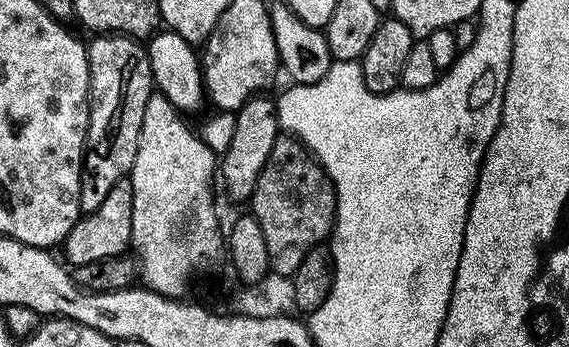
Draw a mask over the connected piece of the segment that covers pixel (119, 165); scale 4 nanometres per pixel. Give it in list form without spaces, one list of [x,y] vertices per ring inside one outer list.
[[[97,34],[92,38],[94,40],[91,42],[88,41],[87,44],[87,51],[89,53],[89,134],[81,174],[81,189],[79,190],[79,206],[81,207],[82,213],[85,214],[99,210],[99,205],[106,200],[111,186],[115,186],[115,182],[126,179],[129,173],[133,171],[133,163],[135,162],[135,154],[137,153],[137,140],[141,137],[141,127],[143,126],[143,110],[147,106],[149,97],[154,95],[155,92],[153,71],[149,65],[149,54],[146,45],[140,39],[124,34]]]

